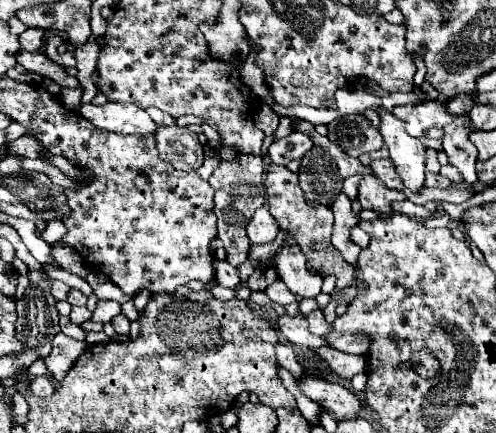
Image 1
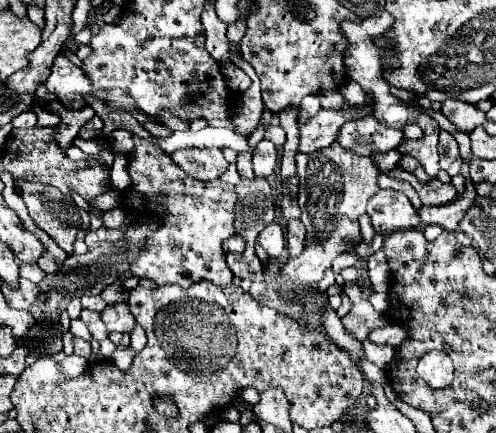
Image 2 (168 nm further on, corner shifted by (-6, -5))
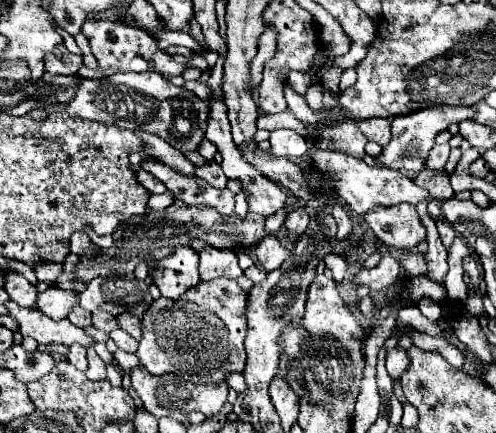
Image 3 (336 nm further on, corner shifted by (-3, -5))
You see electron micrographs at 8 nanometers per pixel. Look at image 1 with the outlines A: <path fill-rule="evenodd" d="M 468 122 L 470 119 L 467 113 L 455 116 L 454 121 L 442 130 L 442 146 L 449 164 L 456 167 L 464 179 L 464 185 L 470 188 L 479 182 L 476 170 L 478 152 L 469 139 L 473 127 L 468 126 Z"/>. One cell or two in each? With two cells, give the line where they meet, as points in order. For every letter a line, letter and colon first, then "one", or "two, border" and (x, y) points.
A: one

